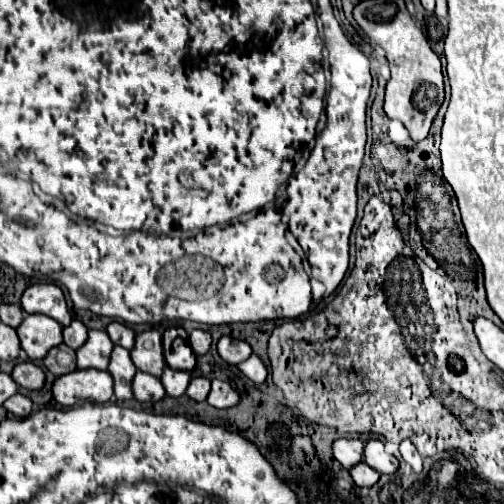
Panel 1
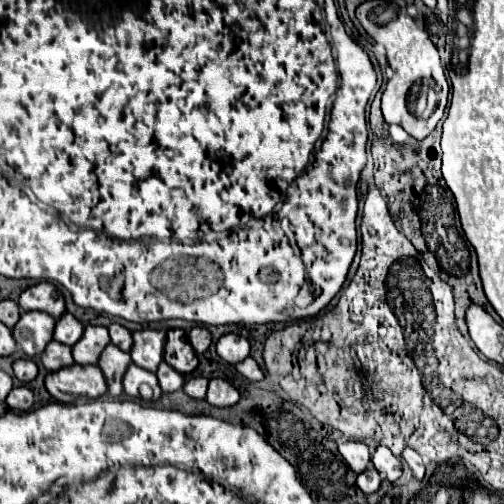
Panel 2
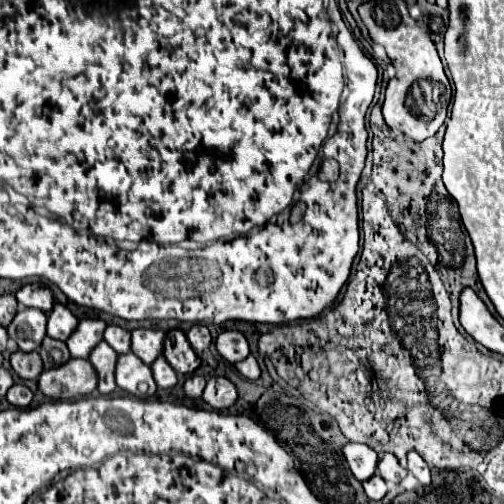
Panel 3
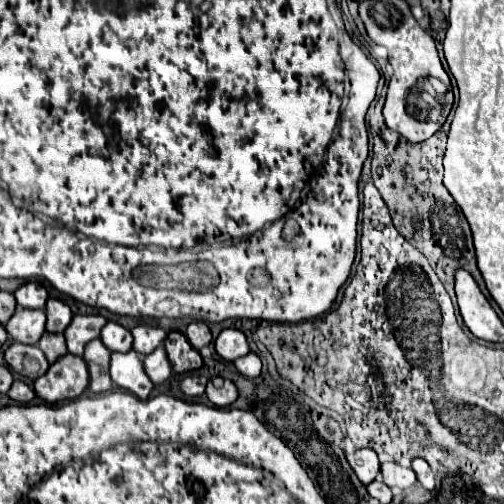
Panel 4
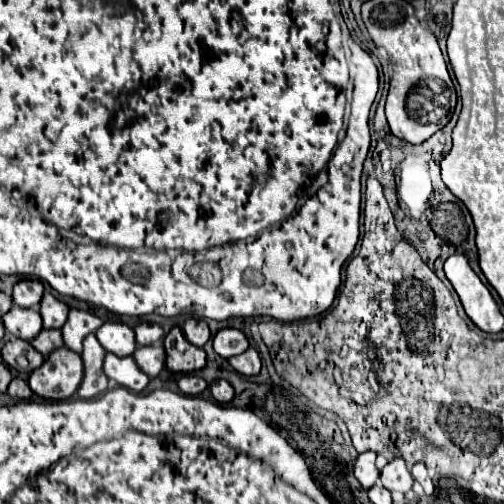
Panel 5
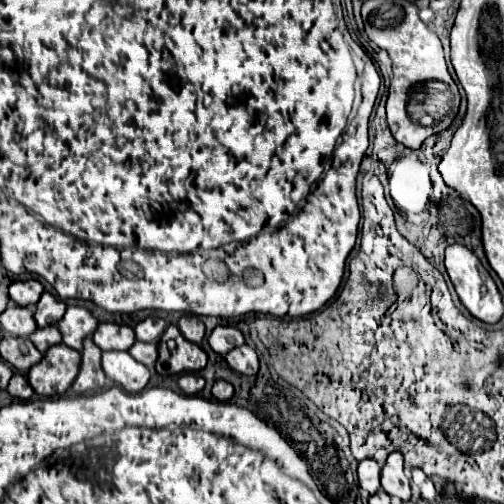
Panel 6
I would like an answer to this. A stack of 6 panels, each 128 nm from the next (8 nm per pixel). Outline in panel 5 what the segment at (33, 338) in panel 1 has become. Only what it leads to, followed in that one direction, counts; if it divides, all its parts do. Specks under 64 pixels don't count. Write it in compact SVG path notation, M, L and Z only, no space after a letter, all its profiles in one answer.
M14 304L10 312L2 316L2 322L10 334L22 340L32 340L42 330L42 318L36 308L20 308Z

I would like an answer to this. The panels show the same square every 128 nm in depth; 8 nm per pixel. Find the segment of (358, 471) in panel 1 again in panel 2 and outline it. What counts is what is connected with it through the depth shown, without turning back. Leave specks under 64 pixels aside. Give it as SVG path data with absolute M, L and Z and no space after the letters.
M370 464L370 468L366 468L360 476L358 476L358 488L364 494L374 494L380 488L380 474L376 472L376 468Z

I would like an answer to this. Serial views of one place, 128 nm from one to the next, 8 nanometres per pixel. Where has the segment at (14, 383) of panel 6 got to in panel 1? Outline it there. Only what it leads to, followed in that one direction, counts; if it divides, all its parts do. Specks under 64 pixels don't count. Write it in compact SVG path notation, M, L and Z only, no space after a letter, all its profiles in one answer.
M16 392L14 396L10 396L10 398L4 402L4 408L6 408L8 412L12 412L14 416L24 418L24 416L28 416L28 414L32 412L32 400L30 400L28 396Z

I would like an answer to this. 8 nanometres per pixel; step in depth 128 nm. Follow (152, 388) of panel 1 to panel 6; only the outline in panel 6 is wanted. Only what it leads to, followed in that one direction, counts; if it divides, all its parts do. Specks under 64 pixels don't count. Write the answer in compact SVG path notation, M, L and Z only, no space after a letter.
M103 352L102 368L104 366L106 376L128 392L140 392L150 380L150 370L138 360L132 360L128 352Z

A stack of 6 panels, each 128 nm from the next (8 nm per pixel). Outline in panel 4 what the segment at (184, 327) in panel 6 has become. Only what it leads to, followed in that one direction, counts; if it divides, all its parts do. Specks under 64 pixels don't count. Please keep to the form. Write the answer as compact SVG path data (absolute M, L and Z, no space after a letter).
M192 322L192 324L188 324L186 338L188 338L188 342L190 342L196 350L200 350L202 346L208 346L208 344L210 344L212 334L210 334L210 328L208 328L204 322Z

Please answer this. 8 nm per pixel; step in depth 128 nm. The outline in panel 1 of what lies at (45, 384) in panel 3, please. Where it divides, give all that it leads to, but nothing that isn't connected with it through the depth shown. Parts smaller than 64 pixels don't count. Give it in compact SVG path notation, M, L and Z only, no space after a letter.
M74 370L58 376L52 384L52 394L58 404L72 406L78 402L104 404L112 398L112 376L102 370Z

